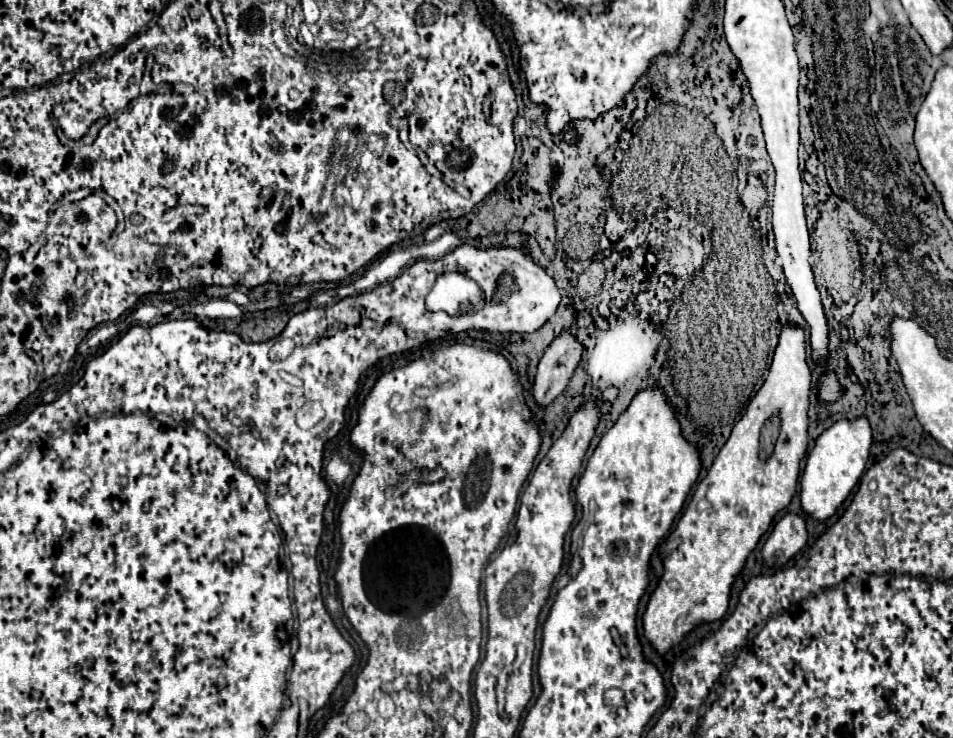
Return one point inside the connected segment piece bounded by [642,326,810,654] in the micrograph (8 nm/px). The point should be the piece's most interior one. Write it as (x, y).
(733, 507)

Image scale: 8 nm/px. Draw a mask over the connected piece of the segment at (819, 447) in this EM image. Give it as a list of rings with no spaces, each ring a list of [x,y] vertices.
[[[858,418],[854,422],[850,420],[838,420],[834,422],[818,440],[814,450],[808,454],[804,472],[802,472],[802,480],[800,480],[800,498],[802,498],[802,510],[812,516],[814,520],[822,522],[828,520],[830,516],[836,514],[836,510],[844,504],[844,500],[850,496],[850,492],[854,490],[854,486],[860,482],[860,476],[866,470],[866,460],[870,456],[870,446],[872,446],[872,430],[866,418]]]

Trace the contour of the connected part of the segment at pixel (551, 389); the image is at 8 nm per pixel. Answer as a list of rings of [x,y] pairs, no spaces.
[[[562,332],[538,362],[532,394],[540,408],[550,406],[568,386],[572,372],[582,356],[582,344],[570,332]]]

